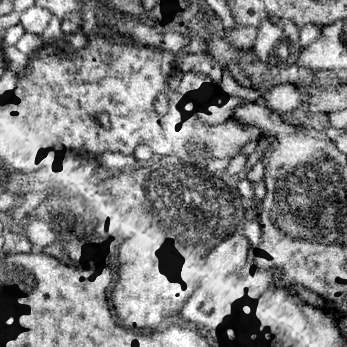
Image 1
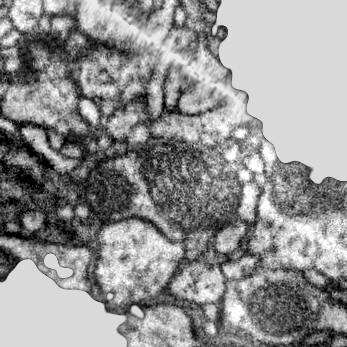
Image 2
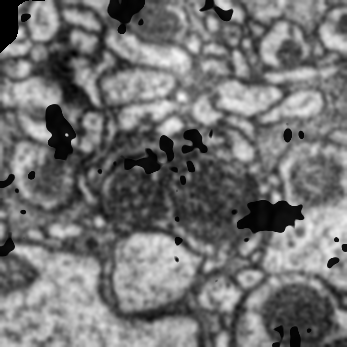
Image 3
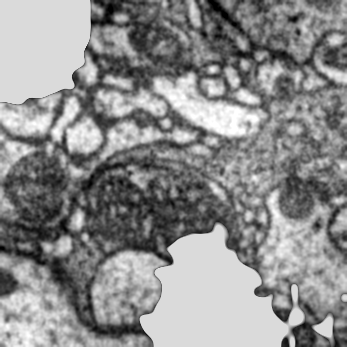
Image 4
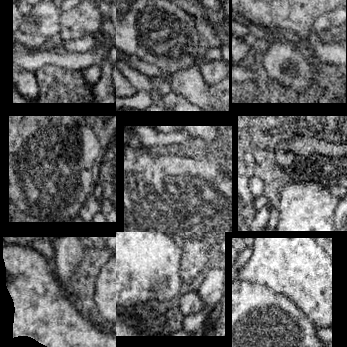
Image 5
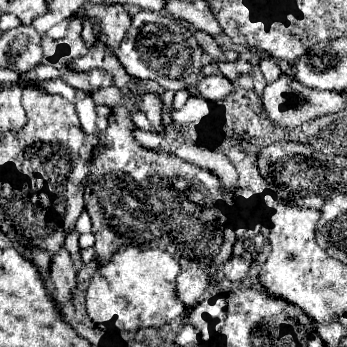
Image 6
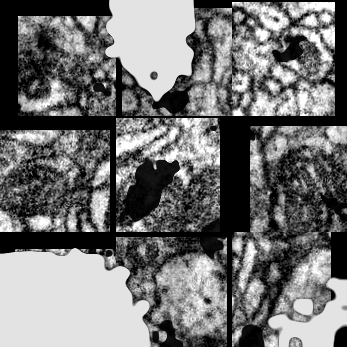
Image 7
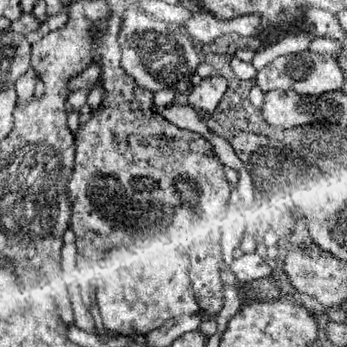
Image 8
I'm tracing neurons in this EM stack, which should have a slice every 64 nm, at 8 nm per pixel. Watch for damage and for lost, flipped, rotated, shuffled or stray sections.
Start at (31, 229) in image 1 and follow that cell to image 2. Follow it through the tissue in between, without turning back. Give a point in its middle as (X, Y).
(33, 221)

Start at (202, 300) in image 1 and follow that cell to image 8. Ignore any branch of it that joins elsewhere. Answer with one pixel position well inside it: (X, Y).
(190, 346)

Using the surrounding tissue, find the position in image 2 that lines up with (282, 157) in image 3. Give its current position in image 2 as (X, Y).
(265, 148)

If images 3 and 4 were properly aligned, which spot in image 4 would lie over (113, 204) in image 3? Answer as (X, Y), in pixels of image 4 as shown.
(98, 219)

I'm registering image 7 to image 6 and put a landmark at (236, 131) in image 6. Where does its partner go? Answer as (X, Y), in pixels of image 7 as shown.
(91, 149)

